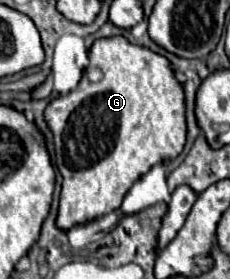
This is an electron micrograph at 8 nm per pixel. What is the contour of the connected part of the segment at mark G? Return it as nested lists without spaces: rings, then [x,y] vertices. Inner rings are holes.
[[[122,35],[96,39],[90,47],[90,65],[78,87],[66,95],[50,101],[44,113],[56,147],[56,167],[62,173],[60,211],[56,225],[64,231],[70,227],[98,219],[110,211],[116,211],[128,193],[128,189],[156,163],[166,163],[178,157],[186,143],[186,97],[182,83],[174,77],[170,61],[154,53],[148,47],[134,45]],[[90,69],[102,71],[102,79],[96,83],[88,77]]]

